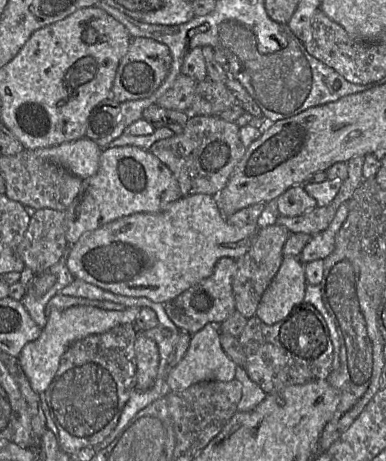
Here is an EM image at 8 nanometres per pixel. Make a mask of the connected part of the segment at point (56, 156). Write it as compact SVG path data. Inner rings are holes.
M83 137L57 146L39 148L34 153L84 180L97 173L102 149L95 141Z

